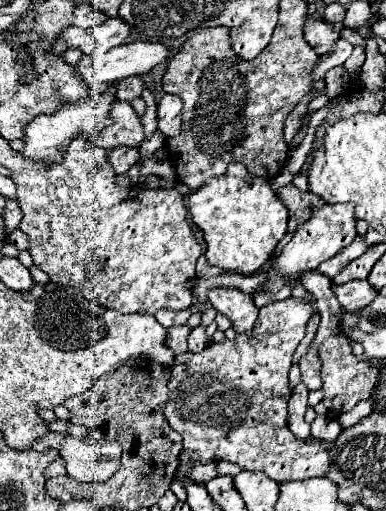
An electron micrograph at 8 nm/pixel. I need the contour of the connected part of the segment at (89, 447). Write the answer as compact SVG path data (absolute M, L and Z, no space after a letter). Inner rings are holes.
M49 432L43 440L37 440L31 448L39 452L47 448L57 448L67 464L67 474L77 482L85 484L107 482L119 468L119 456L121 456L121 446L117 442L99 444L79 440L71 434L59 436L55 432Z

